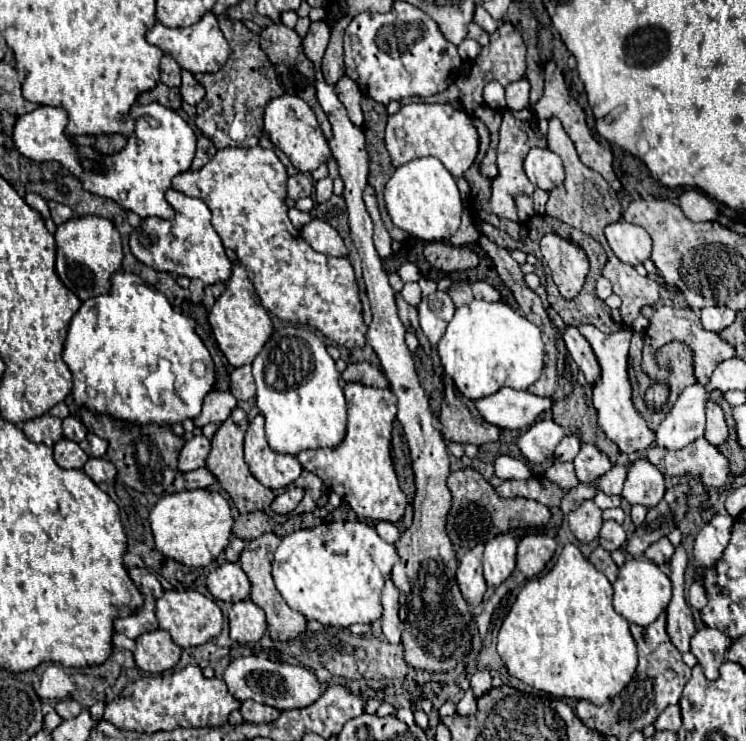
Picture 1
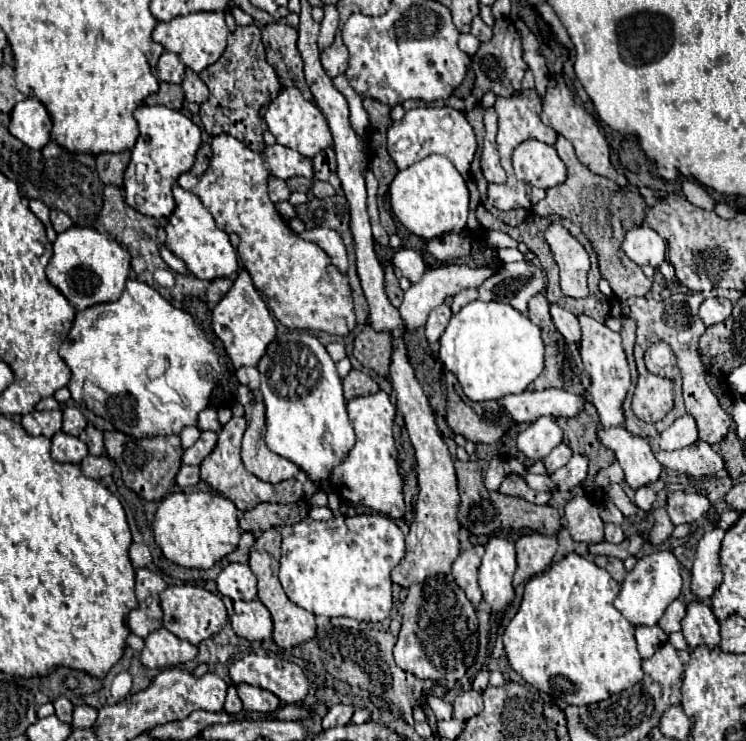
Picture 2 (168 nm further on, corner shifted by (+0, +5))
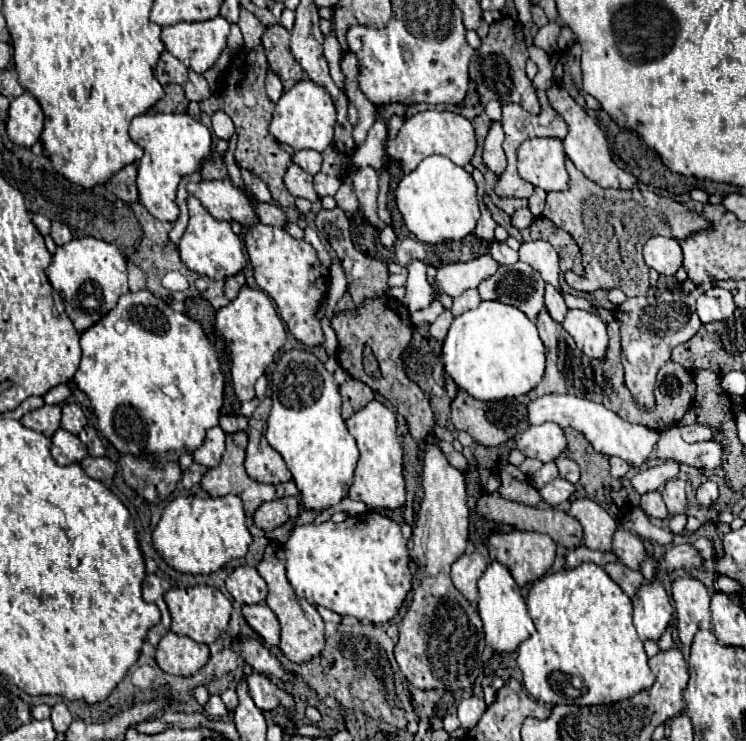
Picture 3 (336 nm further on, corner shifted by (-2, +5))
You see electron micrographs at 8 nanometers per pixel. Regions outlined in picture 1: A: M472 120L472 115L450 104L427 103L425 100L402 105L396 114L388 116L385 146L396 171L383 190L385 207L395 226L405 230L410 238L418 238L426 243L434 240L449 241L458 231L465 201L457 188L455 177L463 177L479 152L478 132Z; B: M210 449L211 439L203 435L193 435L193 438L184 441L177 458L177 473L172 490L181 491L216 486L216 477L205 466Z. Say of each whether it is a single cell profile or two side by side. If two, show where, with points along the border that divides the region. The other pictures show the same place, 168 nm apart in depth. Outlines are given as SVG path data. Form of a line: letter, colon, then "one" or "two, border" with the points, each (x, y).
A: two, border (396, 167), (415, 157), (433, 155), (455, 176)
B: two, border (204, 466), (189, 471), (177, 471)

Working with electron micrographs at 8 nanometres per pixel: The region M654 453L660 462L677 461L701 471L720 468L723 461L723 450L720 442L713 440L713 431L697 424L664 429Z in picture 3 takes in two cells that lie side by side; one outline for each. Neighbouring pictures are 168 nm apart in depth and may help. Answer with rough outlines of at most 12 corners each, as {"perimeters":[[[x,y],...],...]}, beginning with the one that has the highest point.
{"perimeters":[[[677,424],[686,443],[713,440],[713,431],[705,425]],[[676,427],[660,432],[654,453],[701,471],[720,468],[720,442],[686,443]]]}

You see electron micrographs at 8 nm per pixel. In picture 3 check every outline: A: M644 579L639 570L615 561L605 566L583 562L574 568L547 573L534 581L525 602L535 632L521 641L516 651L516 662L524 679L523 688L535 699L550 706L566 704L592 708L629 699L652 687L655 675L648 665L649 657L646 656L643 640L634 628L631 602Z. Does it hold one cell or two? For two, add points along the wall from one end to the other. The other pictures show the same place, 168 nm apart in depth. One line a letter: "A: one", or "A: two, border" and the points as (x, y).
A: two, border (603, 566), (603, 570), (631, 597)

